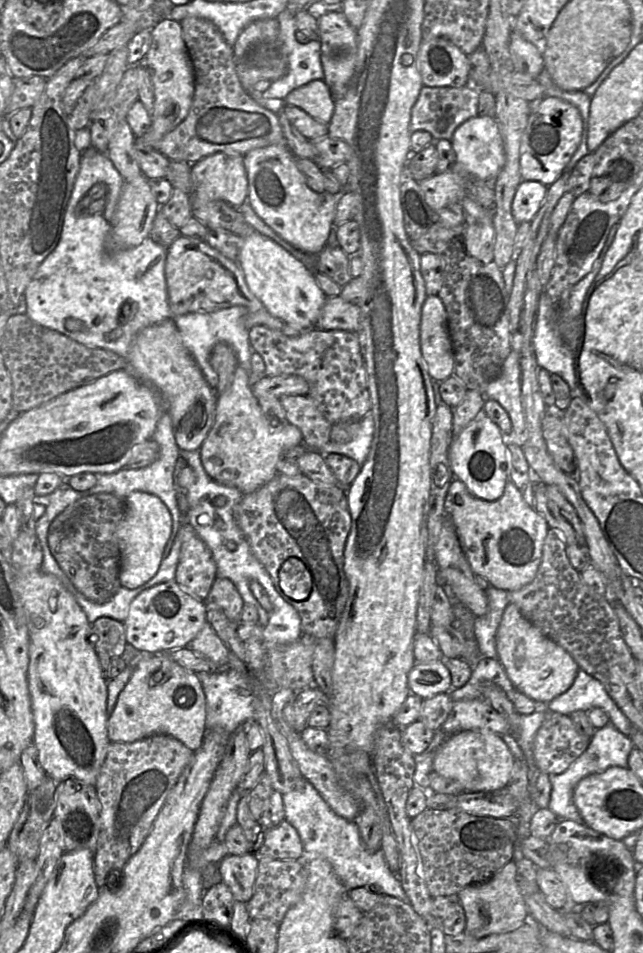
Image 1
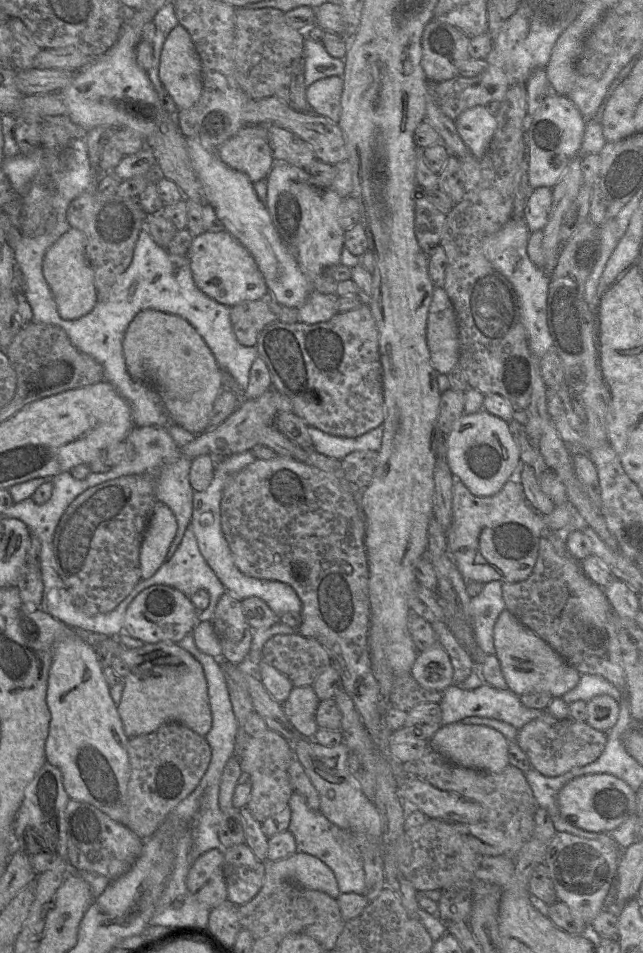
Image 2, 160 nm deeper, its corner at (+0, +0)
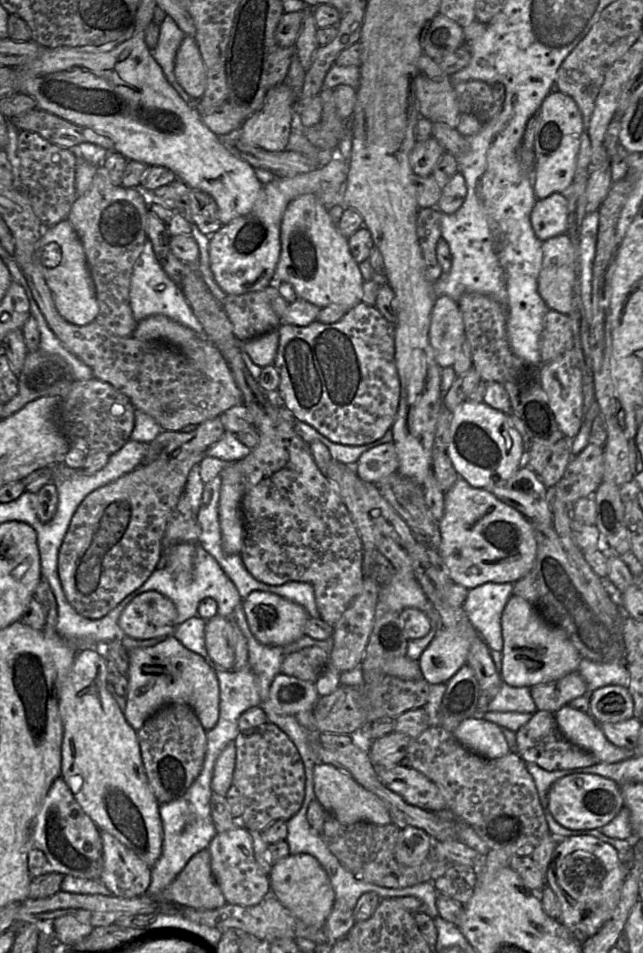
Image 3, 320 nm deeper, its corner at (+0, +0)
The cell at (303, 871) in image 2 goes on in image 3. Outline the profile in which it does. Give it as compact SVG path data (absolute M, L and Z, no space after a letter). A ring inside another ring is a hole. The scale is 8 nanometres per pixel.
M309 854L288 855L272 865L268 877L270 893L296 918L313 928L324 927L336 900L330 879L315 857Z

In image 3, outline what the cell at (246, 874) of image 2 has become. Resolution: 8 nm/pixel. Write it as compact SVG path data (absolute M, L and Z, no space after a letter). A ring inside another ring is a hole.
M238 825L222 833L216 833L208 848L211 855L211 869L227 903L241 906L259 904L270 893L268 874L257 863L249 831Z

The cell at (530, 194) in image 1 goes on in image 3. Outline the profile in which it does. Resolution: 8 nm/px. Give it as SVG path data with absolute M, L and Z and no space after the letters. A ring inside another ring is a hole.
M553 193L544 199L537 200L532 209L530 221L536 237L541 242L567 234L568 201L564 194Z

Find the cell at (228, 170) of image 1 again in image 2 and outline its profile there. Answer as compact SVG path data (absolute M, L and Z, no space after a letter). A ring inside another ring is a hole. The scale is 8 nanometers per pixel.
M246 125L216 150L219 159L244 173L252 183L266 179L274 157L264 125Z

